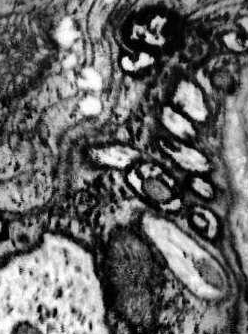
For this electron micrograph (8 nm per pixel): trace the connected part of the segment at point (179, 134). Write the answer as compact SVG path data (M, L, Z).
M165 105L157 111L157 117L161 121L161 125L179 141L185 143L197 143L197 129L191 123L191 119L187 119L181 111L177 111L173 105Z

